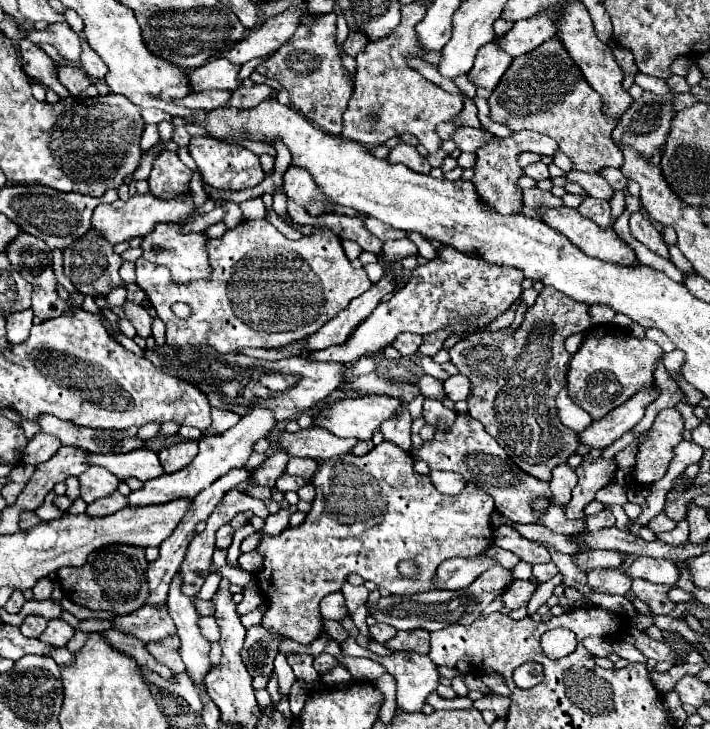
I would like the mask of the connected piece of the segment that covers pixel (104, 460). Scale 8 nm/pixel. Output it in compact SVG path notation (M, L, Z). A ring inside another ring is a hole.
M135 450L129 454L87 454L89 466L103 466L121 482L137 478L141 482L153 480L163 474L159 458L153 450Z

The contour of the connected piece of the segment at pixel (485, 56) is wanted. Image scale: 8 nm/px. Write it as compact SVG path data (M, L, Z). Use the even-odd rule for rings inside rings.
M497 36L487 42L485 46L479 48L477 58L475 58L475 66L469 72L469 78L475 86L483 86L487 90L495 90L497 82L501 80L501 76L505 74L505 70L509 68L509 64L513 62L513 58L499 48L497 44Z

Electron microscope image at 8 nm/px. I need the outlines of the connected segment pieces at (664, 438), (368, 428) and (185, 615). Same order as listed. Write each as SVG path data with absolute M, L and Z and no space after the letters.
M665 408L659 412L659 422L651 426L647 440L641 442L633 466L633 476L639 486L655 484L665 476L673 458L673 448L683 440L683 430L683 418L677 408Z
M359 396L343 398L327 404L315 418L317 426L339 438L369 440L383 420L393 416L401 400L391 396Z
M175 574L169 588L167 610L177 624L177 634L181 638L181 658L187 666L187 674L195 682L203 682L209 672L209 640L199 630L199 612L191 596L185 596L181 590L181 574Z

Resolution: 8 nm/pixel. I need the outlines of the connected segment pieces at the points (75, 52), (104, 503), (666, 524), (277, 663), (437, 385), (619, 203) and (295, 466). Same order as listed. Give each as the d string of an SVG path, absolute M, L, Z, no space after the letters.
M55 22L49 24L45 30L37 32L33 30L29 34L29 40L35 44L51 44L57 48L57 52L71 64L77 64L77 58L81 56L81 40L79 36L69 28L67 22Z
M115 490L111 496L89 504L87 512L91 516L109 516L109 514L115 514L117 510L121 510L125 506L127 506L127 498L123 494L119 494L119 490Z
M659 514L659 516L655 516L651 522L649 522L649 528L655 532L655 534L659 534L659 532L669 532L669 530L673 530L677 524L675 522L671 522L665 514Z
M279 653L275 657L273 672L275 672L277 678L279 678L279 692L281 692L281 694L287 694L289 688L293 686L293 682L295 682L297 678L295 678L291 666L287 664L287 657L285 654Z
M423 374L423 376L417 380L417 384L419 384L419 390L421 390L421 394L423 394L425 398L443 400L443 396L445 396L445 392L443 392L443 384L441 384L439 380L435 380L433 376Z
M615 192L615 196L609 200L609 204L611 204L611 218L617 220L623 214L623 210L625 210L625 196L623 196L623 192Z
M289 458L287 462L287 468L285 468L285 474L291 474L291 476L301 476L305 480L311 480L311 476L315 474L317 470L317 462L313 462L311 458Z

